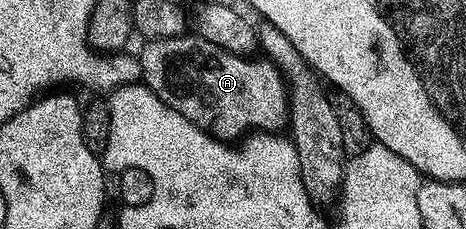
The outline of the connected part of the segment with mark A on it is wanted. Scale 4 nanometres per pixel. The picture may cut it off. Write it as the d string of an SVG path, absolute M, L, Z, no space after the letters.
M185 33L173 39L154 39L145 42L143 46L144 48L138 51L143 86L149 87L160 100L170 105L170 109L182 113L186 121L202 128L213 139L236 141L253 129L262 133L276 133L281 130L280 126L283 128L287 124L286 84L273 63L251 63L251 58L230 53L196 33Z

